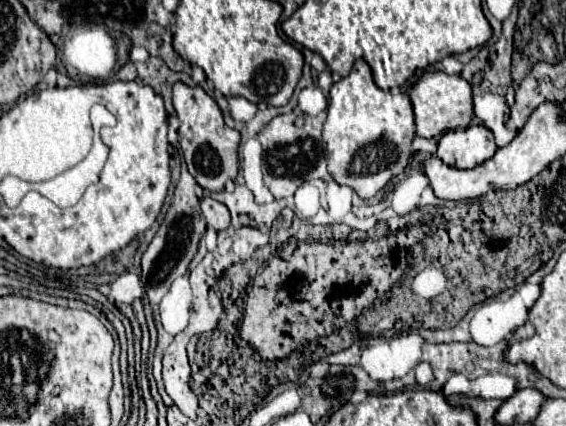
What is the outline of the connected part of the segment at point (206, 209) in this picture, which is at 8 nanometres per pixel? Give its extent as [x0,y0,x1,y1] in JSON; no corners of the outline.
[200,197,230,231]

